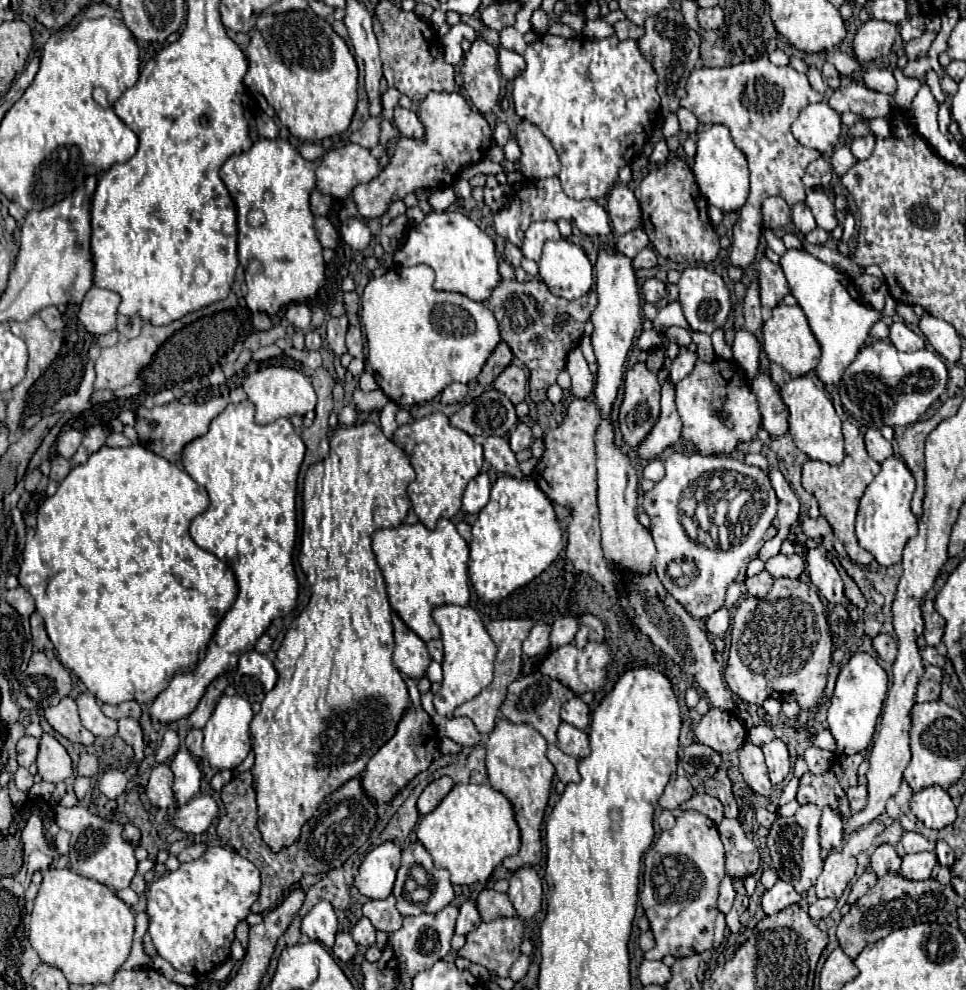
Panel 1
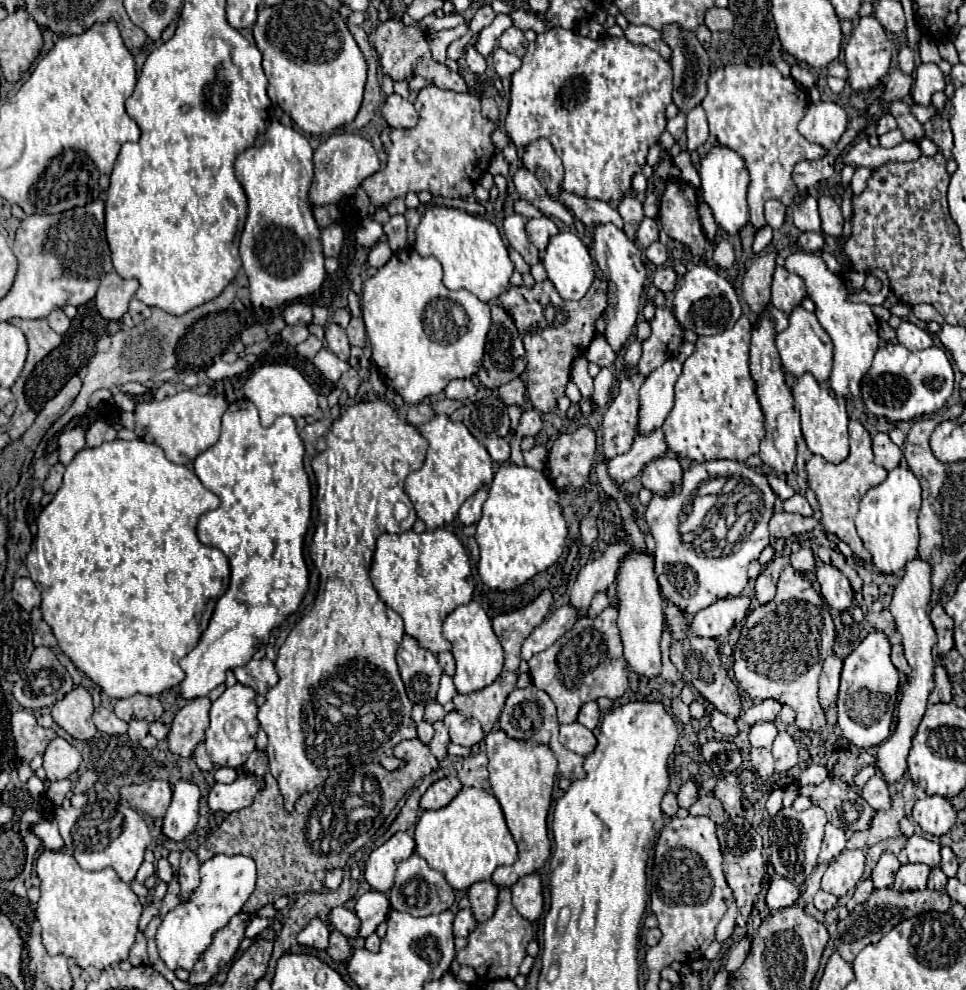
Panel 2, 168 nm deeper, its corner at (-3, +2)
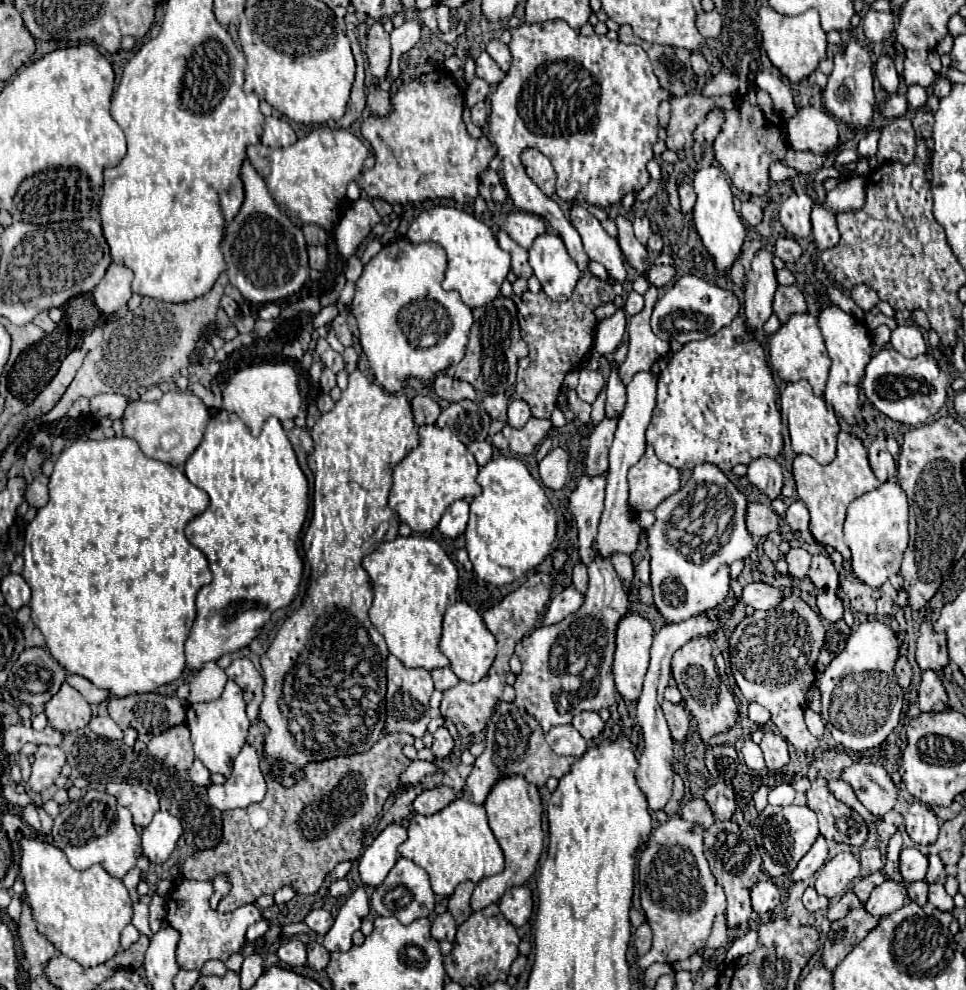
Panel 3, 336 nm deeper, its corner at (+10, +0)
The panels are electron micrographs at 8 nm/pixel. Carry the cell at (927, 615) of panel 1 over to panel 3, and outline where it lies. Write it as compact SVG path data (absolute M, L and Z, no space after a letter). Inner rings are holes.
M925 621L921 623L919 637L917 637L917 665L921 671L941 671L947 667L947 641L943 633L933 631L933 623Z

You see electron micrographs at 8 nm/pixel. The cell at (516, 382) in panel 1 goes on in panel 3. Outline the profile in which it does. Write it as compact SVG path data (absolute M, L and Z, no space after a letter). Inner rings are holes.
M487 395L479 403L479 407L487 411L491 419L497 419L497 421L507 421L507 405L509 401L505 395Z

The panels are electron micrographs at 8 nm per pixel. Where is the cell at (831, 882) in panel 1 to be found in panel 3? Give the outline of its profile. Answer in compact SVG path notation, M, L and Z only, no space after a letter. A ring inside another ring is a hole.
M839 853L833 859L829 859L819 871L815 889L819 895L825 895L829 899L841 897L851 887L853 879L857 879L859 873L859 861L853 853Z

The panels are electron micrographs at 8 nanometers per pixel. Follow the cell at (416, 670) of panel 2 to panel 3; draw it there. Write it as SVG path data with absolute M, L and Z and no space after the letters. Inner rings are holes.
M387 657L387 721L383 727L383 735L393 733L409 733L415 739L423 739L427 733L427 725L431 721L429 713L429 697L433 693L433 679L425 669L407 669L397 657Z

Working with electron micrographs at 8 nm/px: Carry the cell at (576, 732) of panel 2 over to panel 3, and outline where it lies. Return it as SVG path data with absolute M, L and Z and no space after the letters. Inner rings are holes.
M557 725L547 733L547 743L557 755L581 757L587 749L587 741L573 725Z

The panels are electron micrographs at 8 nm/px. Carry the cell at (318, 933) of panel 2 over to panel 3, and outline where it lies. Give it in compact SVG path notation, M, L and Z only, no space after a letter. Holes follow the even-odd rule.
M289 939L287 943L283 943L277 951L277 957L287 963L289 967L299 967L305 965L307 961L307 953L305 953L305 945L299 939Z

